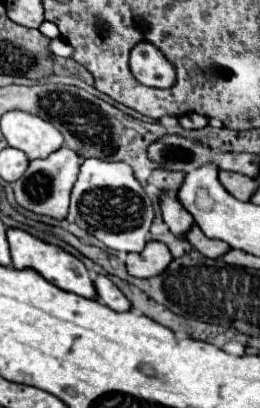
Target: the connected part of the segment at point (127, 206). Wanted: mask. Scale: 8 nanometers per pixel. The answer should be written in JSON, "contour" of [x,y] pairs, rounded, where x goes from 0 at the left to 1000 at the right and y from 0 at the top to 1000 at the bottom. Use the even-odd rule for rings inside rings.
{"contour":[[[392,390],[315,395],[269,488],[262,517],[269,547],[292,547],[308,561],[385,586],[415,610],[531,620],[569,591],[585,537],[592,537],[585,493],[554,473],[546,453],[523,444],[500,404],[423,400]]]}

